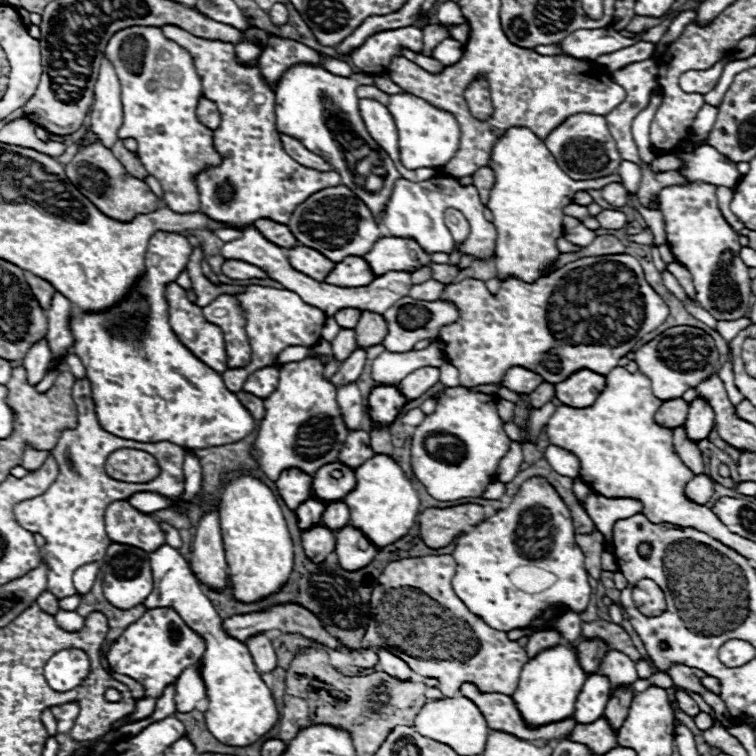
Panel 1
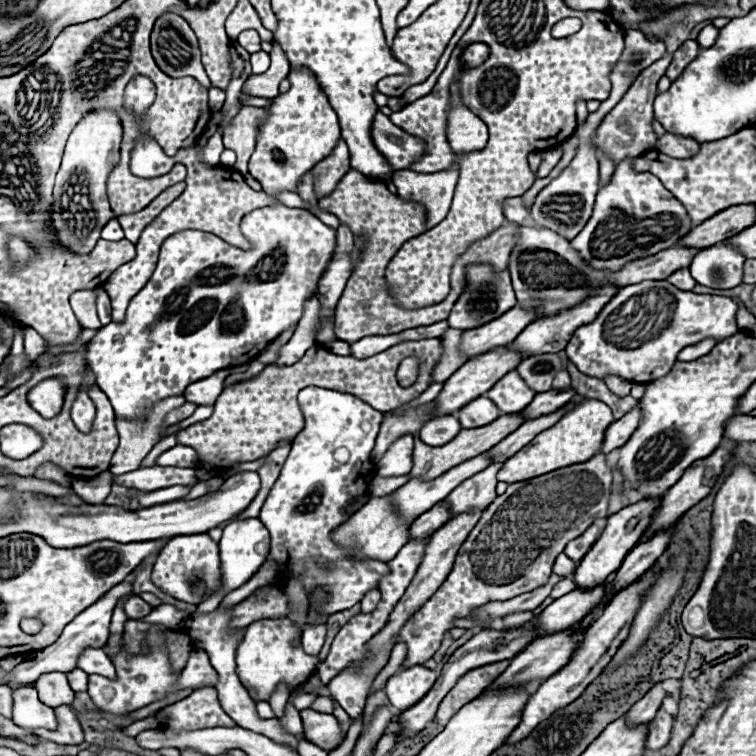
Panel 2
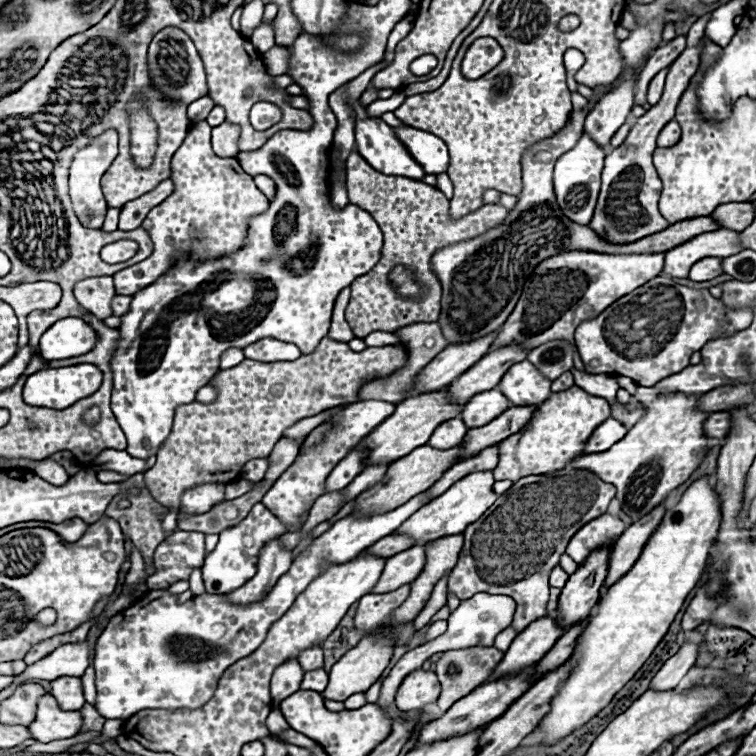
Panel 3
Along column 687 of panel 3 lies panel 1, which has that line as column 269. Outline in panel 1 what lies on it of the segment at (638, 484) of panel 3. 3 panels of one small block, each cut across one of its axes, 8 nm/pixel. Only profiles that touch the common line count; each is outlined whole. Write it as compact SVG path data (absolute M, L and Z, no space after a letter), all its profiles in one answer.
M312 358L288 362L280 368L278 388L264 398L266 412L258 424L258 436L250 454L272 482L276 482L286 468L298 468L300 472L314 474L324 464L338 462L348 430L340 416L336 388L330 380L322 378L322 370L324 366Z

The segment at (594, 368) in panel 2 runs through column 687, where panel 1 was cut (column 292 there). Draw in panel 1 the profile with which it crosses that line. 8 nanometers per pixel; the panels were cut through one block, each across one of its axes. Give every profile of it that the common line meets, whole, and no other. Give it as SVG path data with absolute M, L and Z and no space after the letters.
M246 286L242 294L232 294L240 308L244 310L244 330L248 336L248 342L252 346L252 362L244 370L226 370L222 374L226 388L230 392L240 392L246 378L254 374L260 368L272 366L282 368L282 364L276 362L278 354L288 346L314 346L320 340L320 326L324 322L324 312L316 306L306 304L300 296L296 296L292 290L280 290L280 288L268 288L268 286Z

